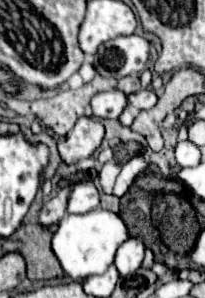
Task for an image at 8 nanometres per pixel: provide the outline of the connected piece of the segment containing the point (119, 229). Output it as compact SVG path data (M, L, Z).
M96 208L86 214L68 212L56 226L56 232L52 238L52 250L60 260L66 276L70 276L72 280L84 280L92 274L104 274L108 266L114 262L116 248L126 238L128 238L128 230L124 220L110 210Z

